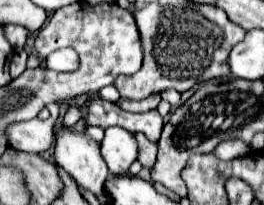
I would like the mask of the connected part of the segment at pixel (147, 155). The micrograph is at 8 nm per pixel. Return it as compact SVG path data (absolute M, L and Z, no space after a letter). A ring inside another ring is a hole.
M136 133L136 141L138 141L138 161L142 163L142 167L150 169L156 161L156 145L150 143L144 133Z

